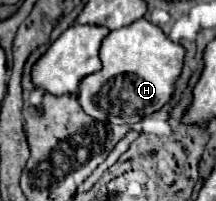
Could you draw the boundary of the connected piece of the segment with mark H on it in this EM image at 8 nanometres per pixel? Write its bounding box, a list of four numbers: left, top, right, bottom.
[79,18,185,124]

